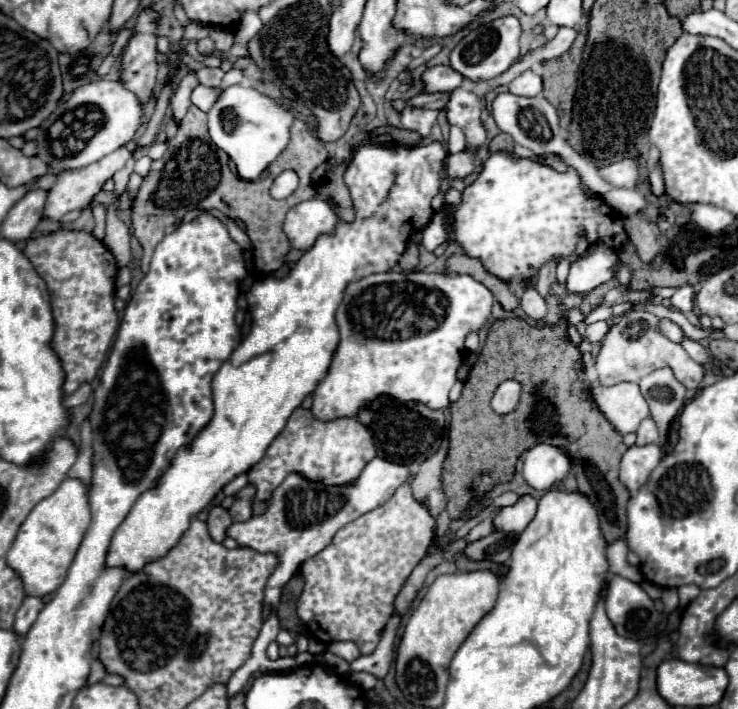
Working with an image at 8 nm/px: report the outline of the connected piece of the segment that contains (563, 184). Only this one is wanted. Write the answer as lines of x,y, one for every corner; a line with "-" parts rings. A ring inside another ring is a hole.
506,151
490,155
484,161
476,181
462,191
462,201
458,205
452,205
448,215
442,211
434,213
434,217
422,231
422,245
434,253
446,241
458,243
464,255
480,259
488,273
516,289
520,285
528,287
534,275
538,275
540,267
544,267
552,257
558,259
570,257
576,251
578,239
582,237
586,239
584,255
590,255
594,247
612,249
610,245
622,247
624,243
628,243
628,233
620,225
622,219
618,219
614,209
600,195
592,193
592,189
584,185
578,171
568,165
566,171
560,173
546,163
546,157
550,155
538,155
536,159
514,157
512,153

